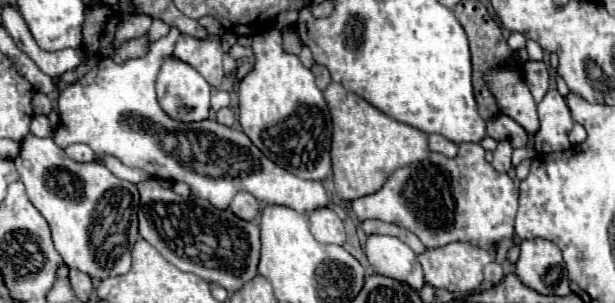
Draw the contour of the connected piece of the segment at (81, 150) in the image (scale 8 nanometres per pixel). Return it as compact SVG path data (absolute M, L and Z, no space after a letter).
M84 143L68 145L68 147L66 147L66 155L68 155L70 159L74 159L74 161L82 161L82 163L90 163L90 161L96 159L94 151L92 151L88 145L84 145Z

